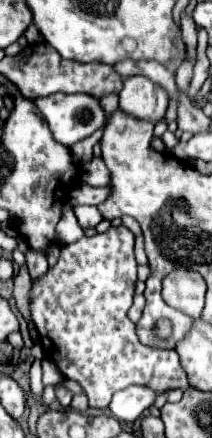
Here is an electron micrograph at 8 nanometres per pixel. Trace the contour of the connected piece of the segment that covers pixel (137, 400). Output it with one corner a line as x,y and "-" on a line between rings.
128,386
114,394
110,410
120,422
134,422
142,416
144,410
148,410
154,404
154,400
156,392
148,386

